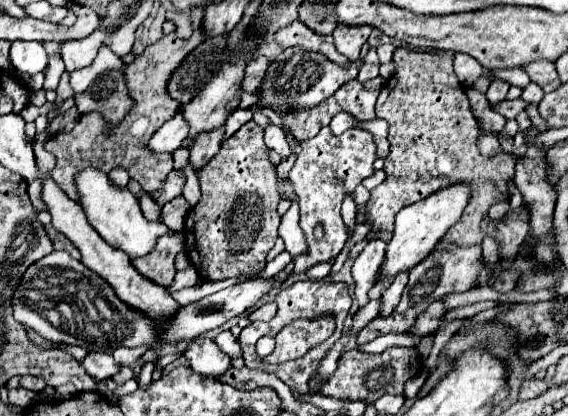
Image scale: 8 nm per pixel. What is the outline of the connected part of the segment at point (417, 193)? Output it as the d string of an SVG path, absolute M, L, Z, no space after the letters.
M402 46L396 48L396 74L386 80L376 102L376 116L390 124L388 142L392 150L384 164L386 180L372 190L365 222L371 224L371 231L393 232L395 216L404 206L464 182L470 186L470 202L464 208L460 222L456 222L456 228L450 228L434 247L437 251L450 246L460 248L482 244L484 236L480 222L486 218L492 204L512 196L508 182L514 178L516 170L516 160L506 152L496 152L494 156L480 154L480 126L470 110L464 86L452 70L452 62L454 54L416 52Z

